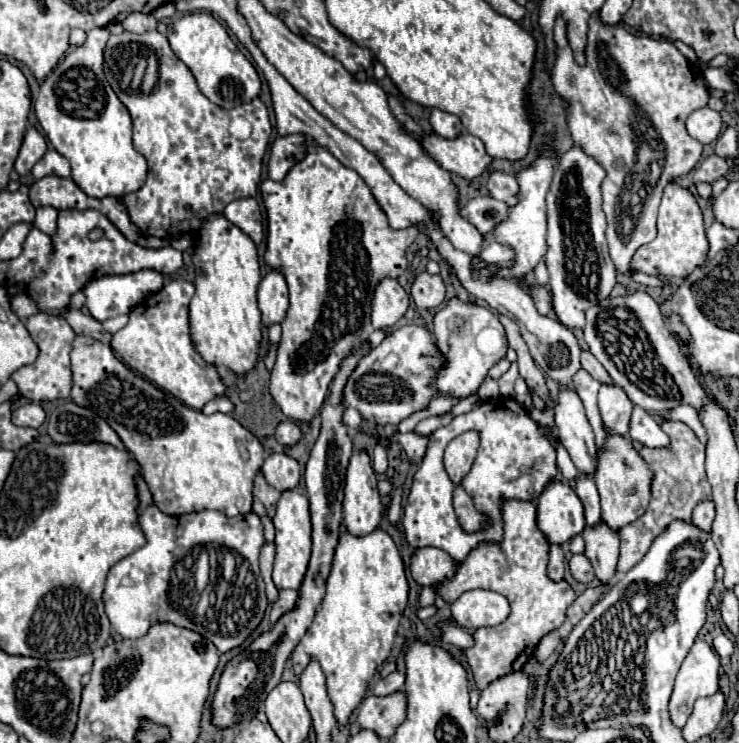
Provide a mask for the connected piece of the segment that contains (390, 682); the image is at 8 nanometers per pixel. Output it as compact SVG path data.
M392 672L392 674L388 674L386 678L380 678L372 692L374 692L376 696L392 694L392 692L396 692L396 690L400 690L400 688L404 686L404 680L406 680L404 674L400 674L400 672Z

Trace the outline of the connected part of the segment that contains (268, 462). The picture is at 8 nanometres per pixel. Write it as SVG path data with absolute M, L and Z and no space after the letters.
M270 454L264 458L262 472L268 478L268 484L276 486L280 492L294 488L300 480L300 466L288 454Z

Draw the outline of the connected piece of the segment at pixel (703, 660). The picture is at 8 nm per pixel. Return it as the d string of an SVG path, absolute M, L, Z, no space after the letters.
M696 640L676 676L670 698L668 712L674 726L684 726L696 698L718 692L718 668L720 662L714 648L704 640Z

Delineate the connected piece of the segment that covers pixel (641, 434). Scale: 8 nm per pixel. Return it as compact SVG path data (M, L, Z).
M634 406L634 412L632 412L632 418L630 418L628 436L632 440L642 442L644 446L650 446L650 448L668 446L668 436L662 430L658 430L656 420L640 406Z

